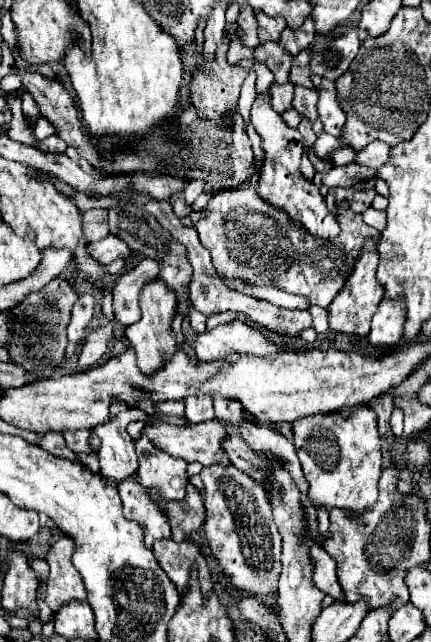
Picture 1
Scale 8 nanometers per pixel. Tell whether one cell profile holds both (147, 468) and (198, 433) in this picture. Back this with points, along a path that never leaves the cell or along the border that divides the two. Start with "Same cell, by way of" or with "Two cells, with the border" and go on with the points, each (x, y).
Two cells, with the border (143, 437), (148, 437), (156, 448), (171, 454), (173, 457), (184, 459), (188, 463)

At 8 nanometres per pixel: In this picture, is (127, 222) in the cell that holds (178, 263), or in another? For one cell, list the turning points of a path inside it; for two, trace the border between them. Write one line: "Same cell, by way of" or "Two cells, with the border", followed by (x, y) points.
Same cell, by way of (150, 237)

